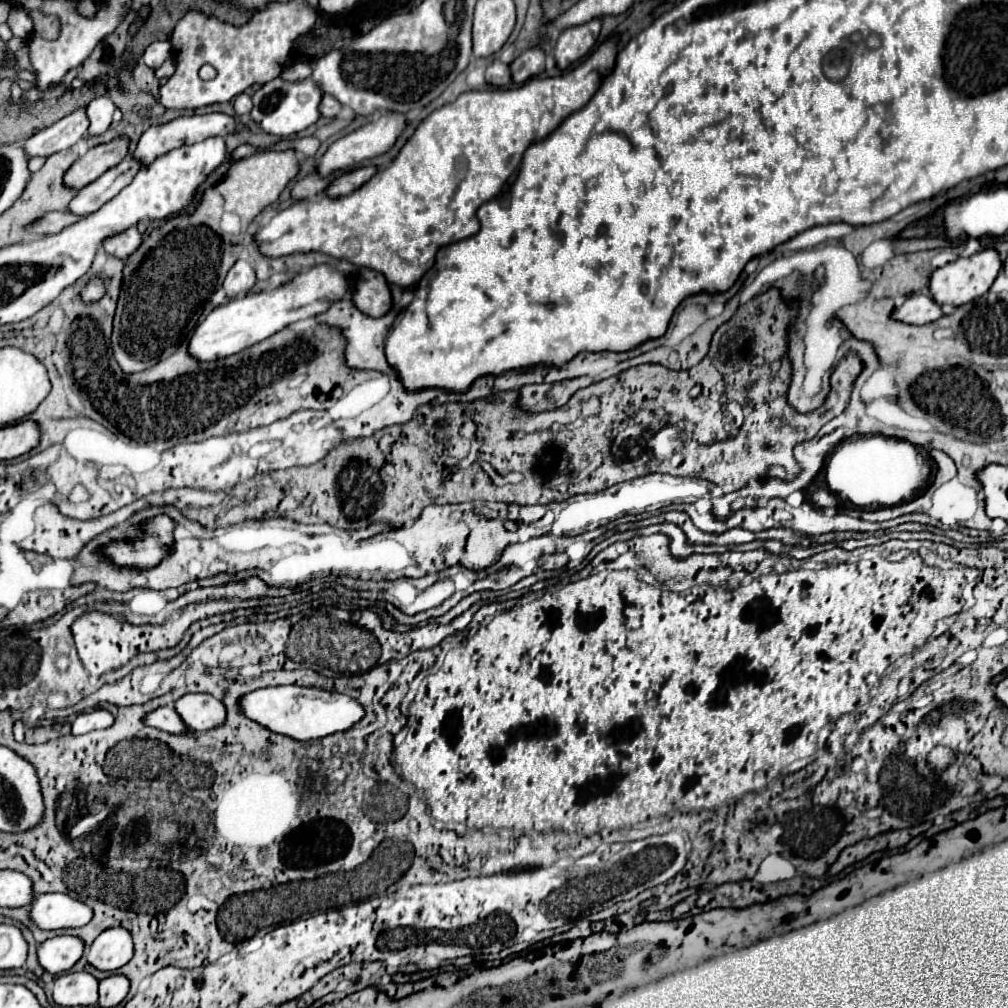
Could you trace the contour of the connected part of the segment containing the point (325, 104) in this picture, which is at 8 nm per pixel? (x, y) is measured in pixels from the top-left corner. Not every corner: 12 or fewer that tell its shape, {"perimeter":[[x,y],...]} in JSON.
{"perimeter":[[330,94],[322,96],[320,116],[334,118],[342,110]]}

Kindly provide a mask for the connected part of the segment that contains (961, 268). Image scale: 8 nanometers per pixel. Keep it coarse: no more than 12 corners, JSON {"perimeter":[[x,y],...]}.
{"perimeter":[[986,248],[930,276],[938,304],[962,306],[986,294],[1002,270]]}

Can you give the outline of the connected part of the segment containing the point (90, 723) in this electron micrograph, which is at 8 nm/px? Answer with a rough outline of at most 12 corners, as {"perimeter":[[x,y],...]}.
{"perimeter":[[108,710],[80,714],[72,724],[72,734],[80,736],[96,728],[114,724]]}

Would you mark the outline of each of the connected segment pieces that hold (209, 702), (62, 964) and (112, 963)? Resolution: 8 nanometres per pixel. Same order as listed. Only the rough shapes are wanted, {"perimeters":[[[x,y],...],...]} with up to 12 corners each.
{"perimeters":[[[184,694],[180,718],[198,732],[224,726],[226,706],[210,694]],[[54,936],[40,944],[46,972],[68,972],[84,956],[76,936]],[[126,928],[104,930],[86,950],[98,970],[118,970],[134,956]]]}

